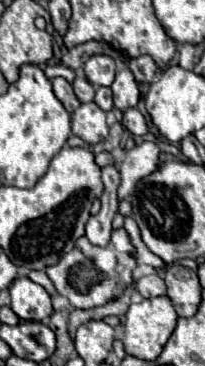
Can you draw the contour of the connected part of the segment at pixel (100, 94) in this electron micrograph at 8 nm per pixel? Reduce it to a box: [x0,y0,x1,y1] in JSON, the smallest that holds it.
[95,88,113,112]

